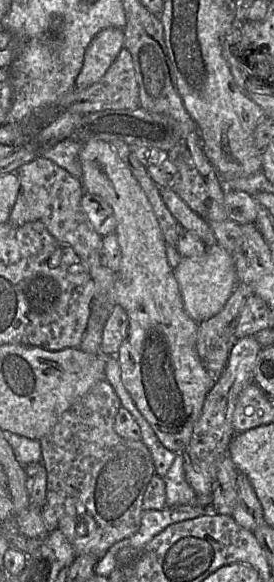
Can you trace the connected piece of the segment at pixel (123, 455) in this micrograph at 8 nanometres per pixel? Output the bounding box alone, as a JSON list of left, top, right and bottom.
[40,379,155,558]

